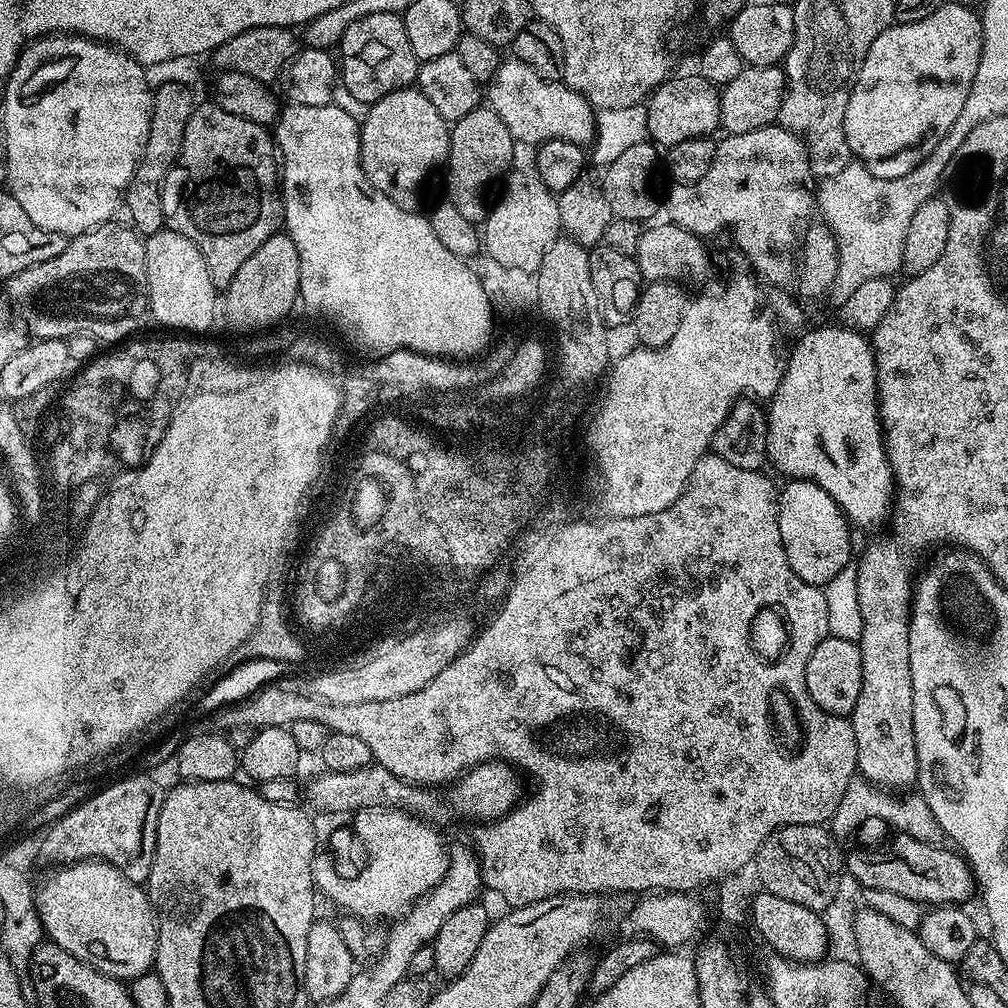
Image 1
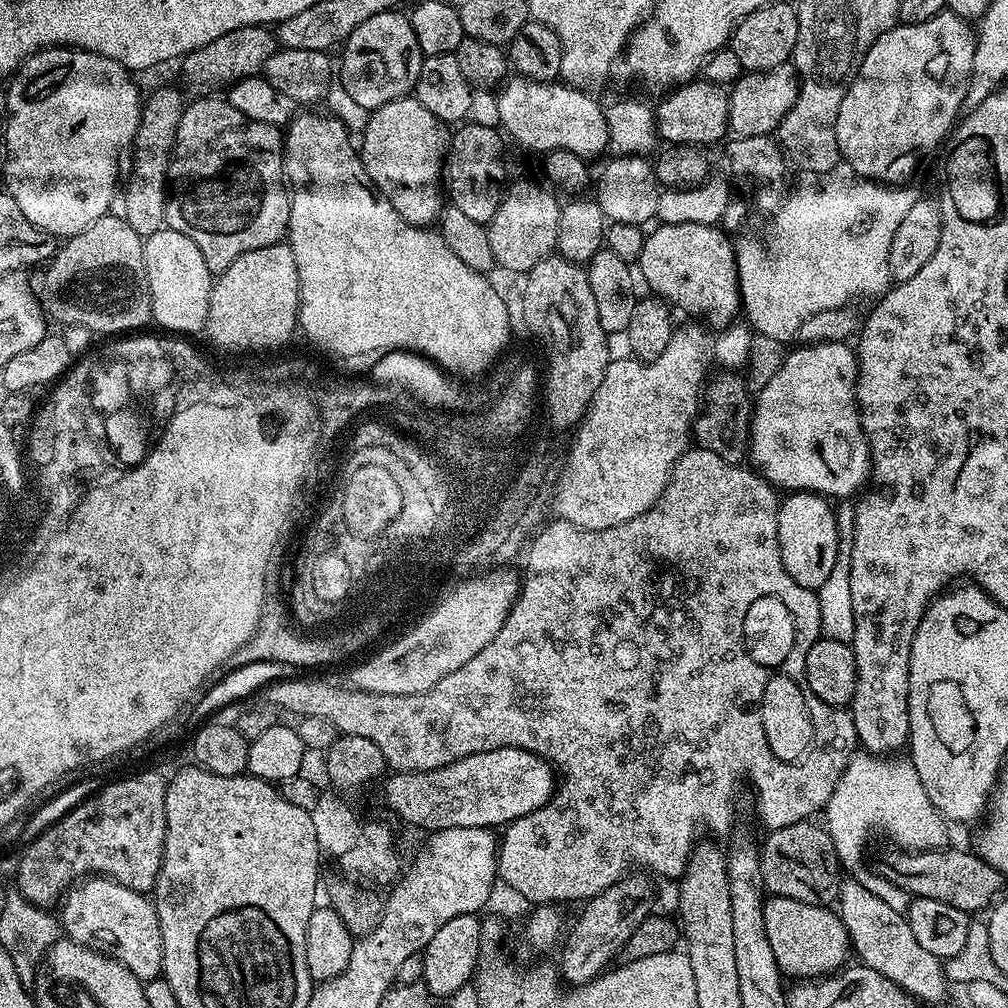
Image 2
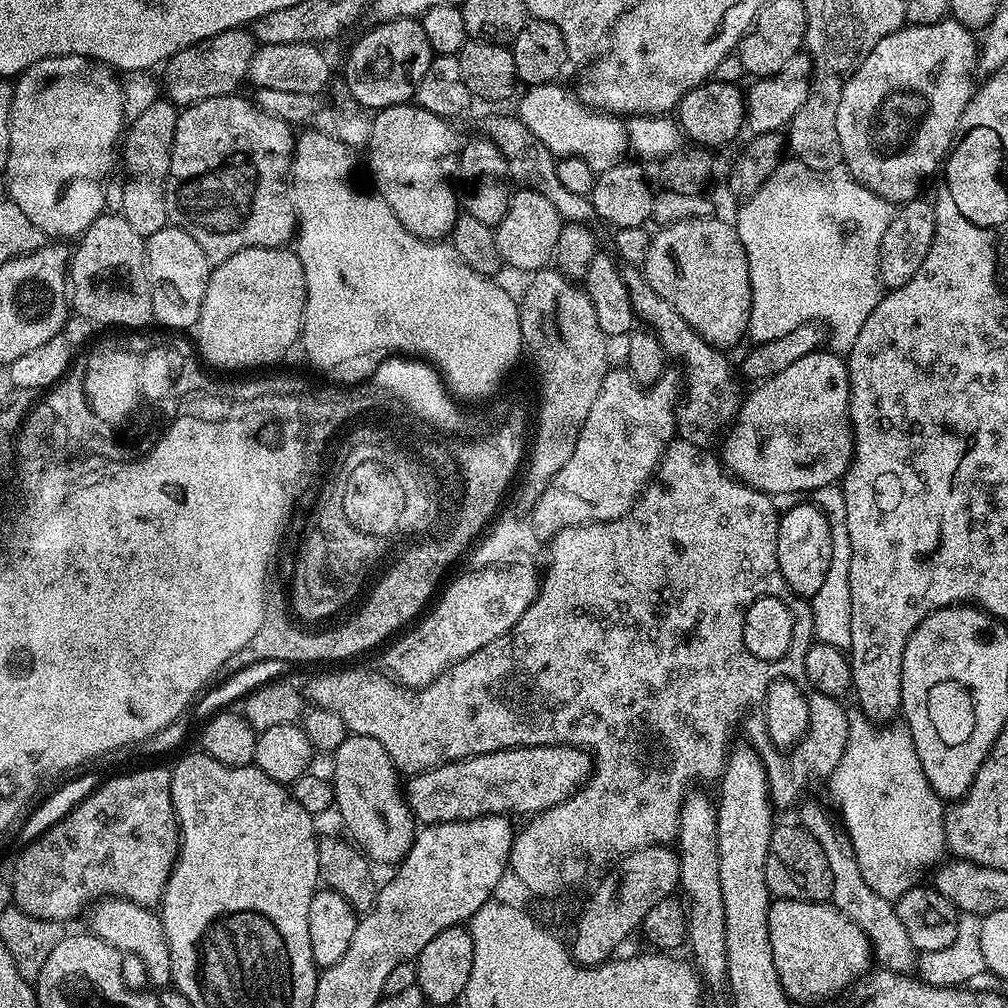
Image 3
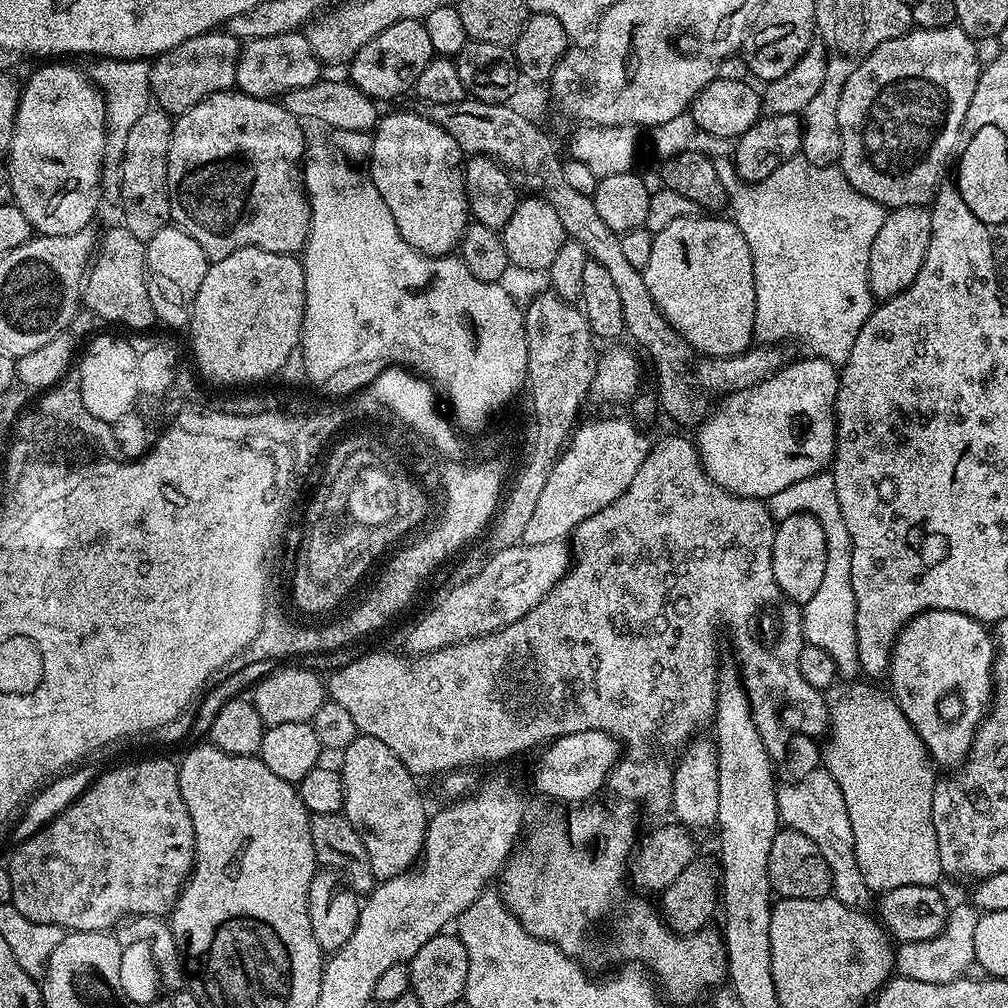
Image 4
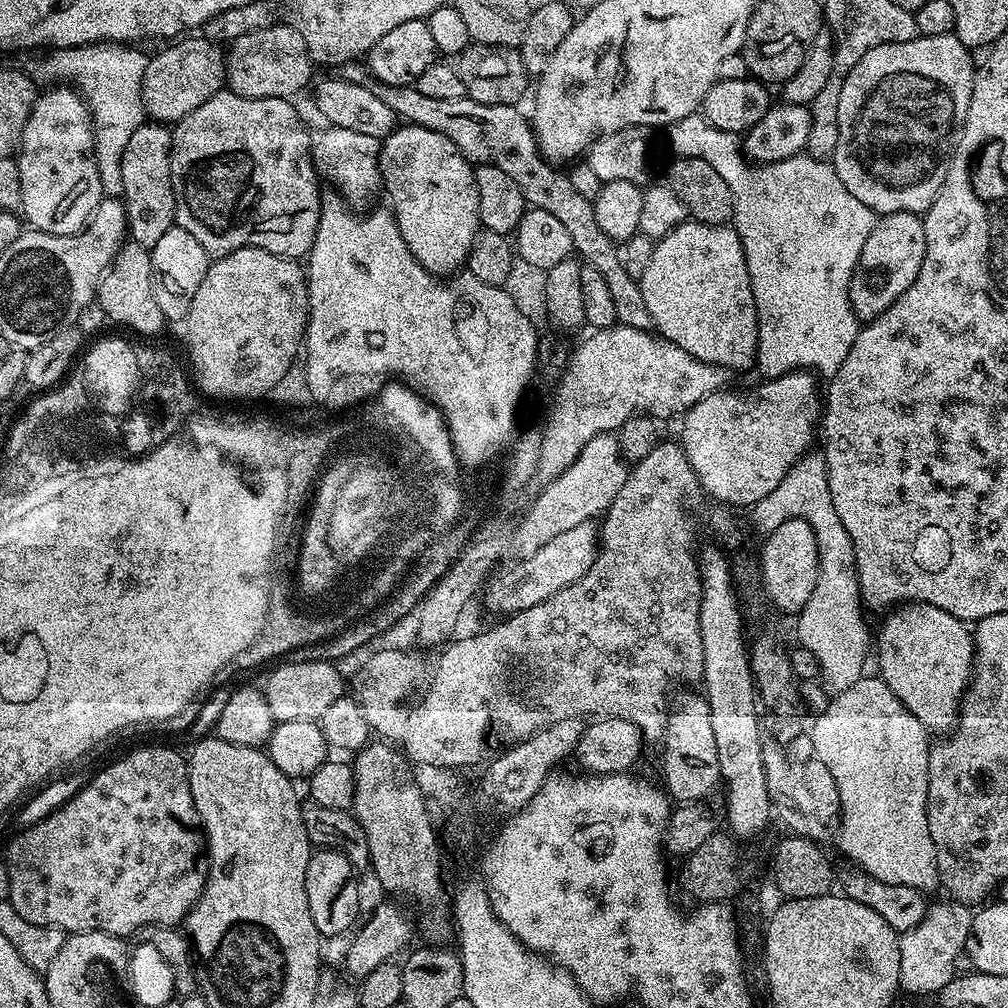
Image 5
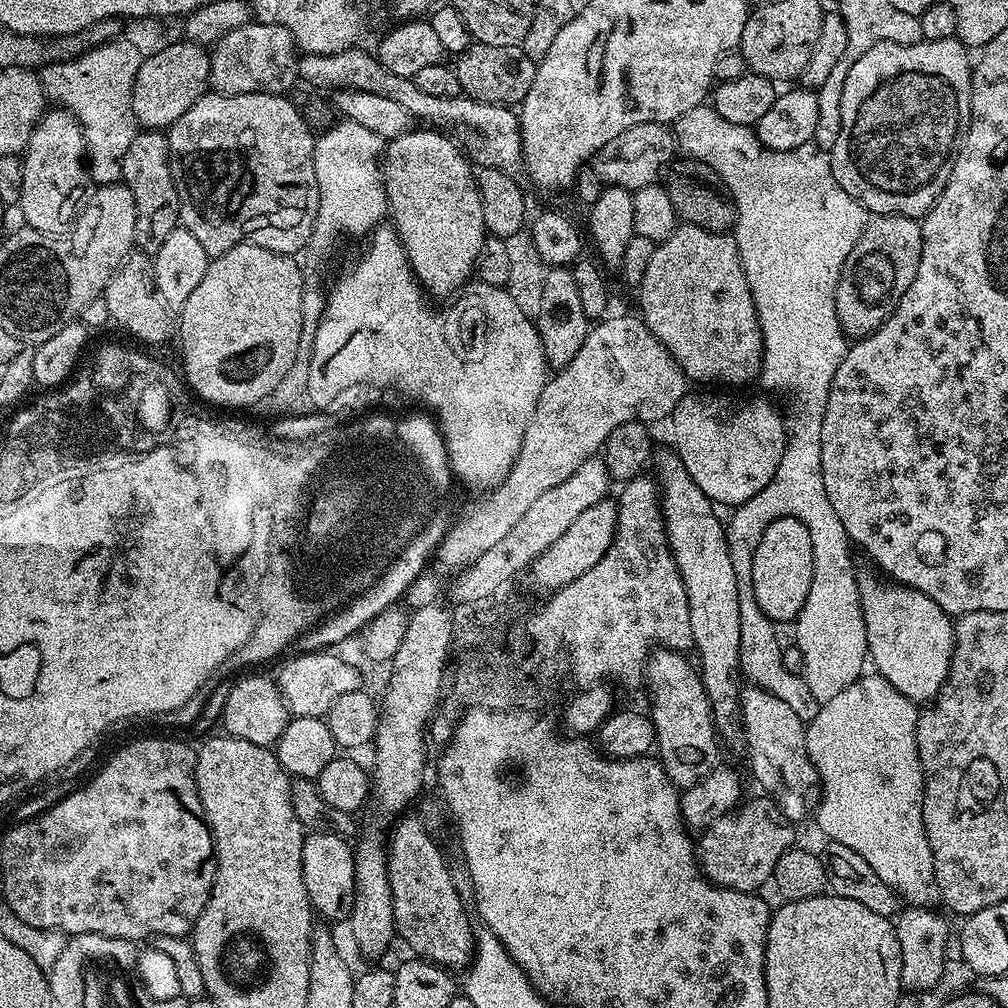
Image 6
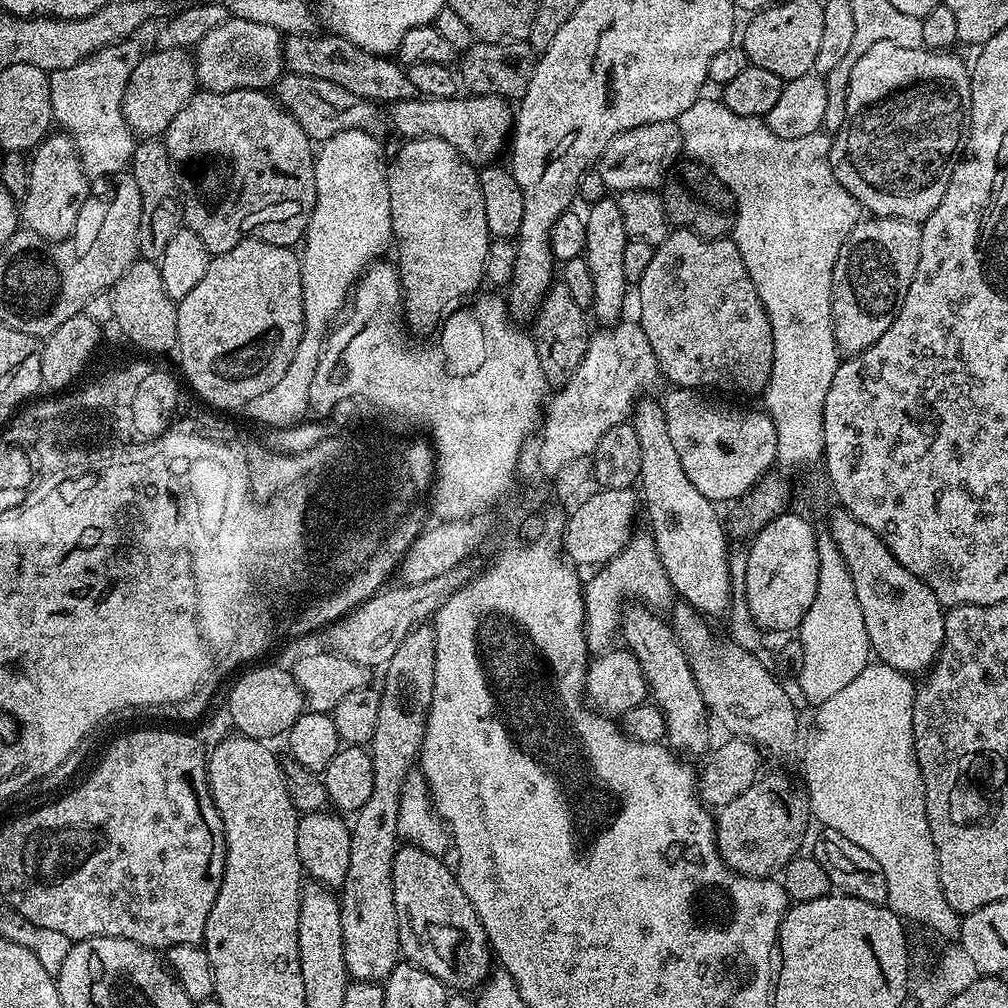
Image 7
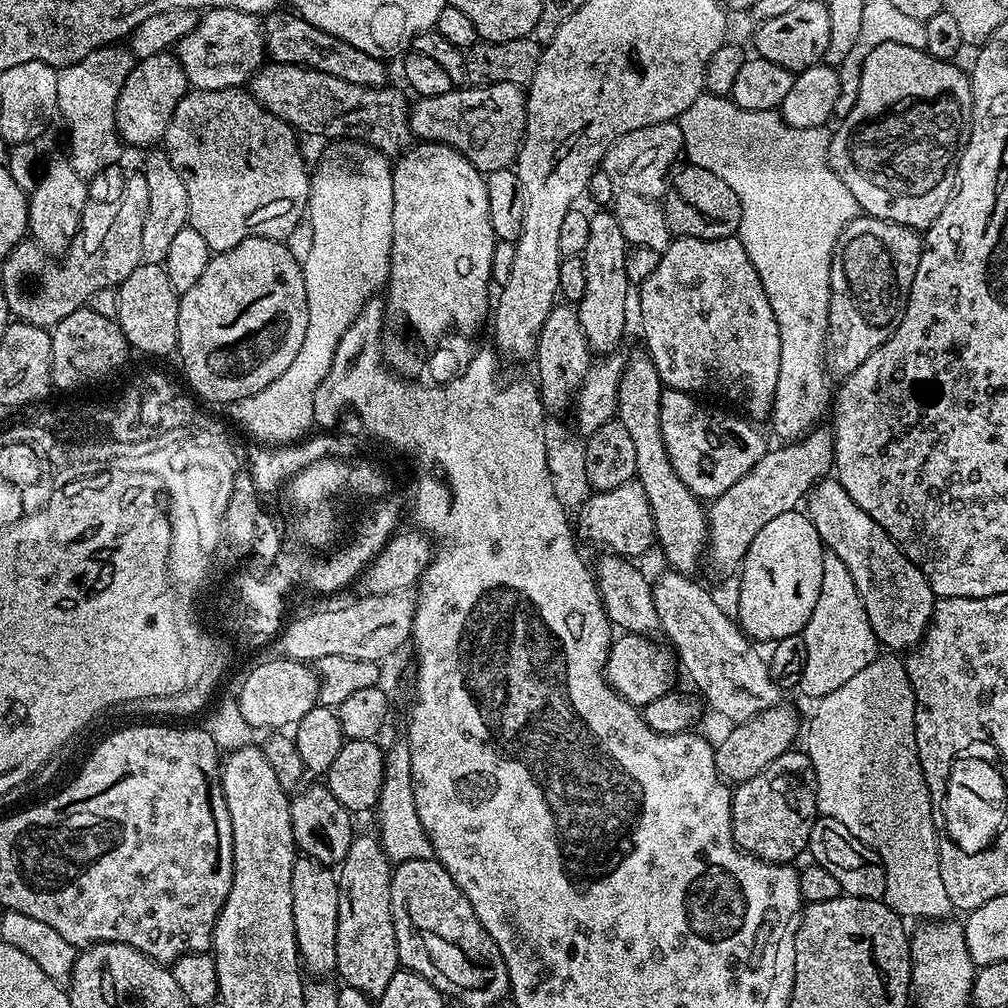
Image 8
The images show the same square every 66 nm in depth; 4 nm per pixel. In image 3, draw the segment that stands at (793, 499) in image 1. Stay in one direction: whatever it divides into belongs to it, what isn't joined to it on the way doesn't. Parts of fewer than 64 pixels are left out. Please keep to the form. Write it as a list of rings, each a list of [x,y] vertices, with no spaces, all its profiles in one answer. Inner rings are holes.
[[[797,502],[793,508],[780,516],[778,526],[778,566],[782,570],[782,578],[790,585],[797,596],[811,598],[818,594],[822,582],[826,578],[826,570],[830,570],[830,522],[828,516],[811,502]]]

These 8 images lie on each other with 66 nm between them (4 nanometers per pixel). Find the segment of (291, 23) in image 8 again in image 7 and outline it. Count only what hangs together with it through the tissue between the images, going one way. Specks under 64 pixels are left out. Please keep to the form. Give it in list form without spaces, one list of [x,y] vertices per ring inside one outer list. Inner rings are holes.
[[[292,34],[284,41],[284,62],[288,72],[310,78],[322,78],[358,94],[363,100],[391,106],[398,100],[411,100],[417,95],[410,86],[407,71],[395,59],[375,56],[362,50],[343,36],[327,34]]]

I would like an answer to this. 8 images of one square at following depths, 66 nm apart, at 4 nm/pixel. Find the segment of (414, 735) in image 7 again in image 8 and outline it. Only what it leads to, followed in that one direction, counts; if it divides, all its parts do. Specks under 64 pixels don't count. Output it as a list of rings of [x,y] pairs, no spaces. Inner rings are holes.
[[[375,831],[353,835],[350,850],[346,858],[338,865],[338,958],[336,959],[337,977],[341,976],[344,984],[354,986],[354,990],[362,990],[362,994],[379,998],[390,978],[400,968],[398,946],[394,938],[394,914],[390,902],[390,882],[394,864],[389,860],[381,839]]]

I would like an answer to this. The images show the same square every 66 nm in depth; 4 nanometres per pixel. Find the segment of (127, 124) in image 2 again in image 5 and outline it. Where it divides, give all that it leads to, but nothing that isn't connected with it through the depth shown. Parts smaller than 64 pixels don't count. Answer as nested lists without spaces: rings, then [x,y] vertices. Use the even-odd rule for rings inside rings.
[[[52,86],[37,95],[18,149],[22,216],[35,231],[75,236],[83,230],[102,199],[94,146],[92,116],[75,87]]]

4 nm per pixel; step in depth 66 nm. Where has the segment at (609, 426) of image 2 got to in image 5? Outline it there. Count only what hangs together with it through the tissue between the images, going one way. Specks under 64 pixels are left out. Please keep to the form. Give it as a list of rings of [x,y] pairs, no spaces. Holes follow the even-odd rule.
[[[615,435],[590,438],[590,442],[582,446],[582,454],[578,454],[578,458],[574,458],[574,462],[566,466],[562,474],[545,483],[539,504],[533,508],[523,528],[520,528],[519,536],[516,536],[517,548],[529,556],[540,548],[540,544],[551,542],[552,536],[557,533],[571,530],[578,526],[578,522],[595,521],[608,509],[610,502],[614,502],[618,490],[622,490],[628,470],[629,465],[620,453],[620,444]]]

